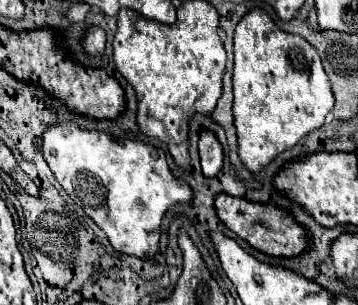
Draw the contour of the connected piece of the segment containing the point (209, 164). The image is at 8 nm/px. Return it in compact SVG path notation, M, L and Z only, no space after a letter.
M210 130L200 132L198 150L200 150L200 162L202 162L204 176L218 176L224 166L224 148Z

